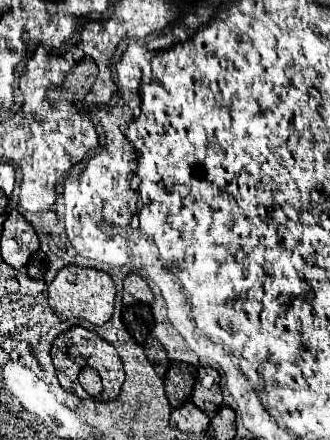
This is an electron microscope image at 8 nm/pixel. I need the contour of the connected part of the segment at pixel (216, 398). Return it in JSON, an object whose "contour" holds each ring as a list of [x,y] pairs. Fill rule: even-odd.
{"contour":[[[198,368],[198,378],[192,390],[192,402],[206,414],[214,414],[218,410],[218,406],[222,404],[222,392],[220,392],[220,374],[216,372],[216,382],[212,388],[204,388],[200,384],[200,376],[202,376],[204,368]]]}

